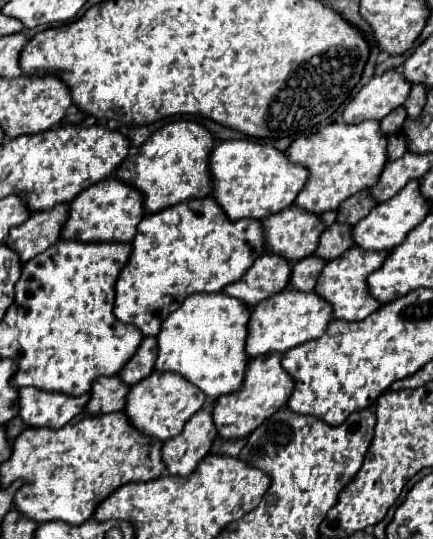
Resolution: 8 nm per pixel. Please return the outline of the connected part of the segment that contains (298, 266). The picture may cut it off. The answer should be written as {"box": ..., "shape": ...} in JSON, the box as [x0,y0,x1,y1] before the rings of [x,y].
{"box":[289,255,325,291],"shape":[[[315,255],[305,257],[305,259],[297,261],[297,263],[293,263],[289,287],[295,289],[295,291],[313,291],[315,281],[317,281],[323,265],[325,265],[325,261],[321,261]]]}

